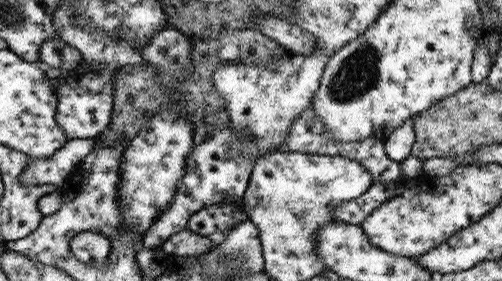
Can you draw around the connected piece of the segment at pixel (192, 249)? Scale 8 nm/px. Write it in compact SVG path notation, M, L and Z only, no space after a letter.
M188 228L182 229L163 242L164 251L167 255L173 257L199 256L201 253L207 253L210 249L213 249L216 242L221 242L219 239L223 238L225 234L227 234L227 230L221 232L218 236L202 236L189 231Z

